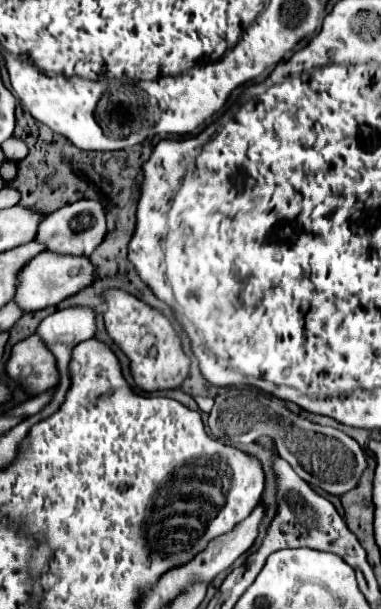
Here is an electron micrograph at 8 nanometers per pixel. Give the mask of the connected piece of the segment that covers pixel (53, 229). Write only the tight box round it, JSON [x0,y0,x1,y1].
[37,201,107,255]

